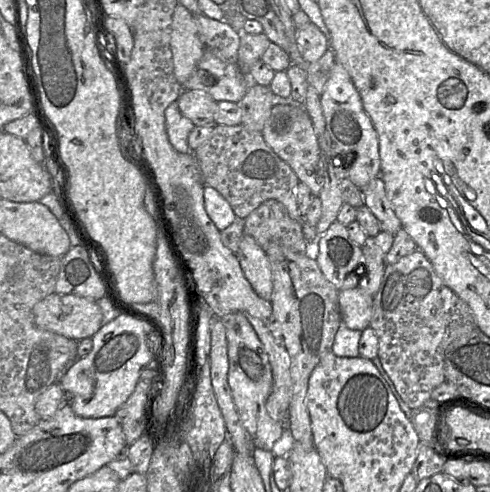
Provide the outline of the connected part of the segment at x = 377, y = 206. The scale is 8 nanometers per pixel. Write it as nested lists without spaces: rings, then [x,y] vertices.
[[[374,178],[361,191],[364,204],[378,220],[381,230],[395,235],[402,225],[387,197],[383,179]]]

